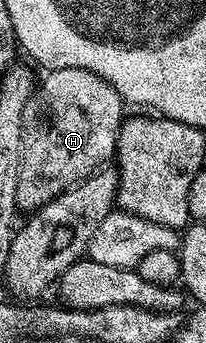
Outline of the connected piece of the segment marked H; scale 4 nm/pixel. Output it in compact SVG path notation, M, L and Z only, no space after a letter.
M59 68L48 71L35 90L35 104L41 111L37 118L24 123L19 164L17 208L32 212L46 206L84 178L102 169L117 152L121 124L126 117L126 103L103 76L83 68Z

